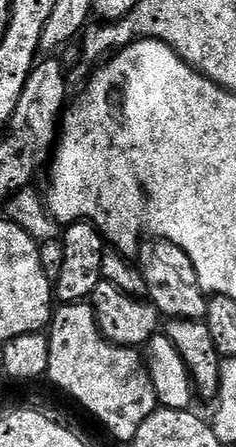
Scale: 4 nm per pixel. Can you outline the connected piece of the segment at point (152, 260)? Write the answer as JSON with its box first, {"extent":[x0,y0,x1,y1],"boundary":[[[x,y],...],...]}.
{"extent":[139,239,209,321],"boundary":[[[149,239],[142,244],[139,250],[140,260],[145,260],[145,265],[140,266],[143,279],[147,283],[149,292],[148,301],[156,307],[158,314],[165,319],[176,319],[179,321],[204,321],[205,312],[209,306],[209,297],[199,287],[199,275],[195,275],[195,266],[192,265],[191,259],[187,259],[187,251],[183,247],[175,247],[175,243],[162,241],[160,239]]]}

